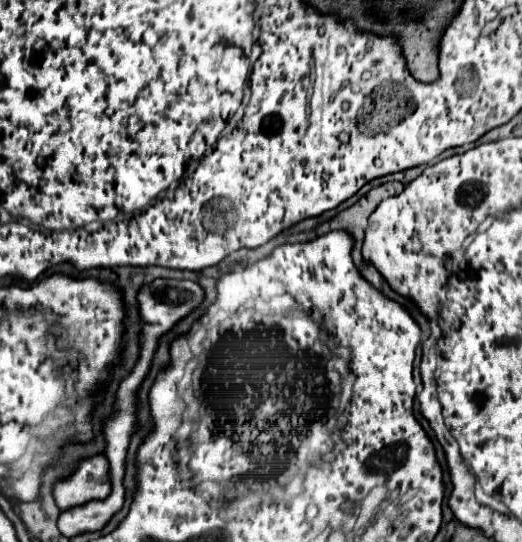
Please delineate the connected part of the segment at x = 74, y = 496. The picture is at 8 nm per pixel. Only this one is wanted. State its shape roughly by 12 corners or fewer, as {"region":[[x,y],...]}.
{"region":[[105,456],[81,462],[55,484],[65,512],[111,494]]}

